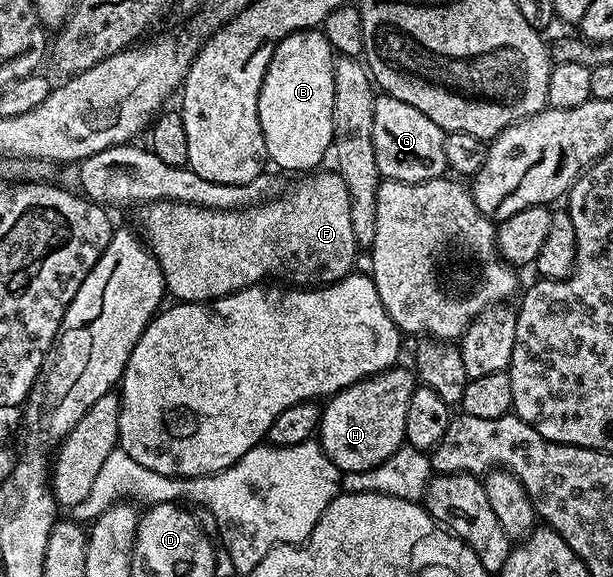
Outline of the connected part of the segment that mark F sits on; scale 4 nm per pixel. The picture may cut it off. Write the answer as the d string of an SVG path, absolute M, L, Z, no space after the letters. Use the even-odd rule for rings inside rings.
M312 171L301 176L300 181L293 189L285 188L279 195L261 205L250 205L246 209L207 209L201 205L190 205L187 201L150 201L139 206L140 229L139 236L142 238L152 256L156 258L158 267L164 276L164 287L169 294L172 293L177 302L180 303L211 303L217 301L219 297L225 297L231 293L236 293L240 289L248 289L252 285L259 285L267 282L267 277L277 277L277 282L287 283L292 287L319 287L321 285L333 285L335 281L341 281L353 272L353 258L358 252L351 231L350 219L350 195L347 193L346 183L340 178L336 171L331 173L320 173L324 171Z

